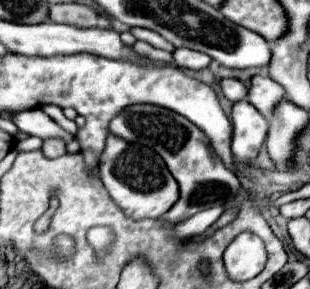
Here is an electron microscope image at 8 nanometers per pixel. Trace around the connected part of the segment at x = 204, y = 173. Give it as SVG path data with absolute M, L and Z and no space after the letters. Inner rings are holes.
M154 104L126 106L120 114L116 114L116 118L112 118L110 132L128 142L138 142L154 148L176 178L180 186L180 198L164 216L158 218L162 222L178 224L200 210L228 204L228 200L232 200L232 196L236 196L240 190L238 178L230 170L226 170L222 160L208 148L208 138L204 136L204 132L200 132L200 128L196 128L190 120L184 120L184 116L168 108L160 108Z

